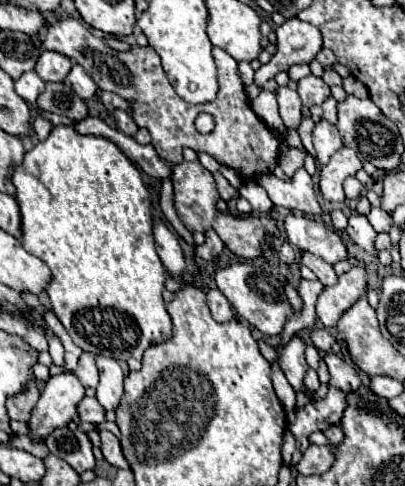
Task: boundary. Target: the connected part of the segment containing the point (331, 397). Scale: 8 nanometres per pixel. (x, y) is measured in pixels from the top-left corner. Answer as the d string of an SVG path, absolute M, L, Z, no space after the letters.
M329 387L329 393L325 399L311 401L297 411L297 419L289 425L289 431L297 441L293 465L301 459L303 451L309 447L309 435L313 431L327 431L331 425L339 423L345 409L347 409L347 393L341 389Z

